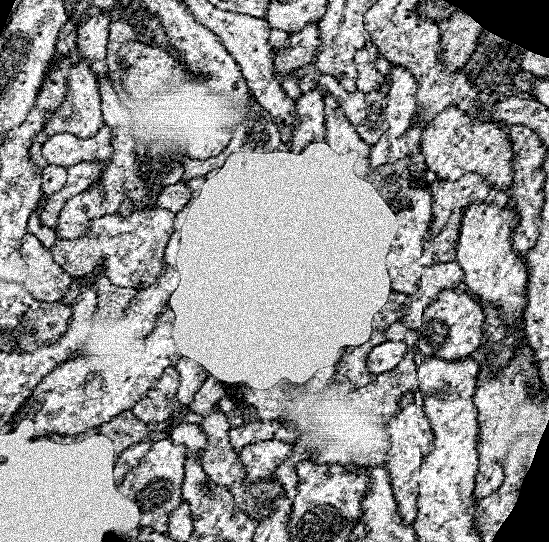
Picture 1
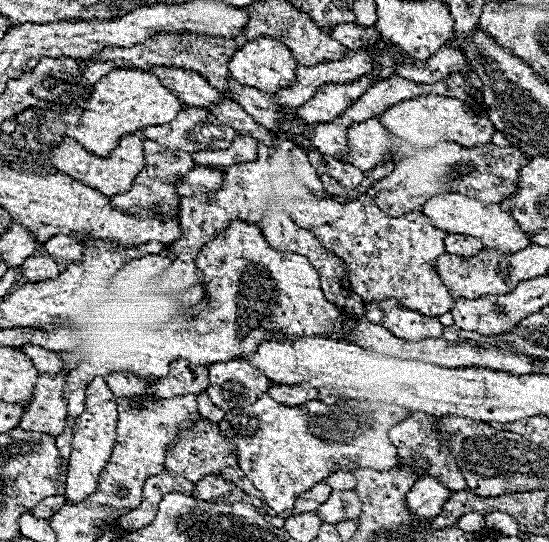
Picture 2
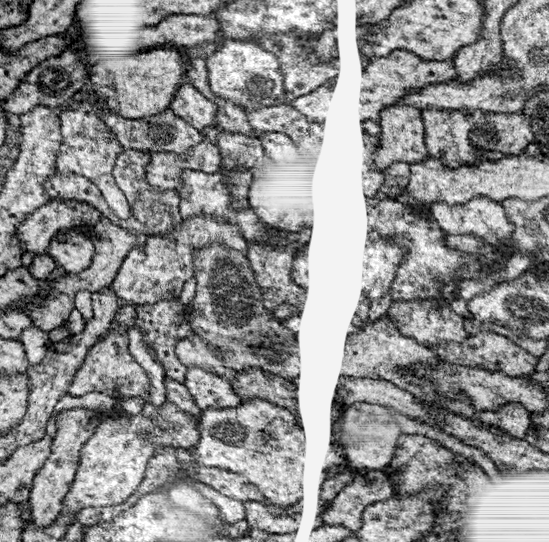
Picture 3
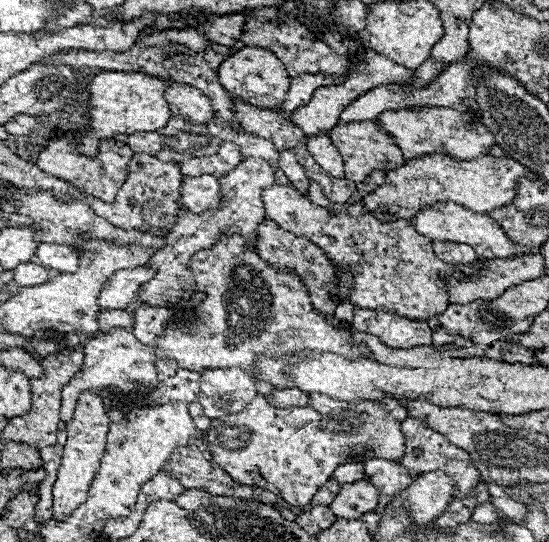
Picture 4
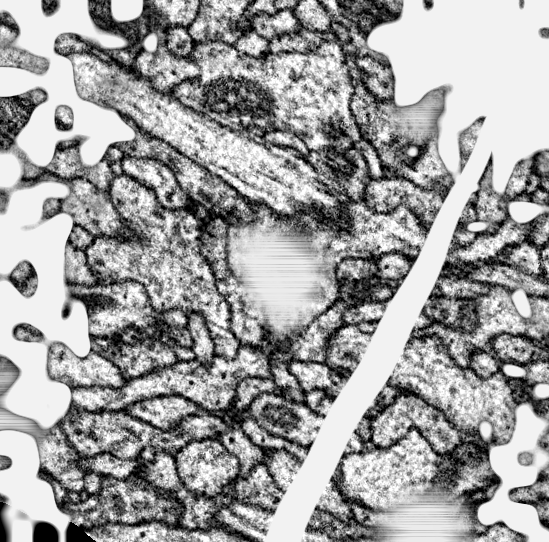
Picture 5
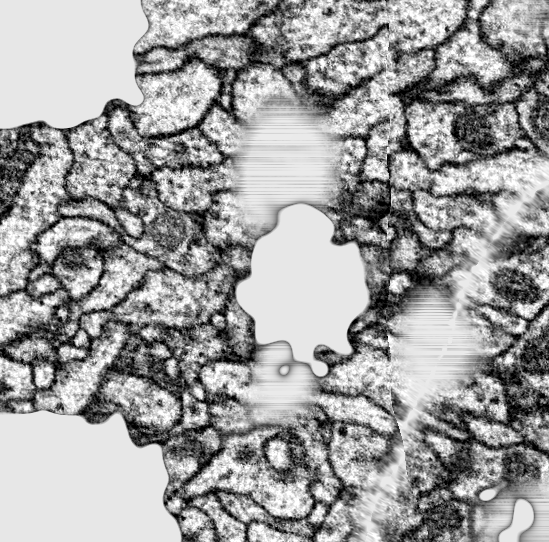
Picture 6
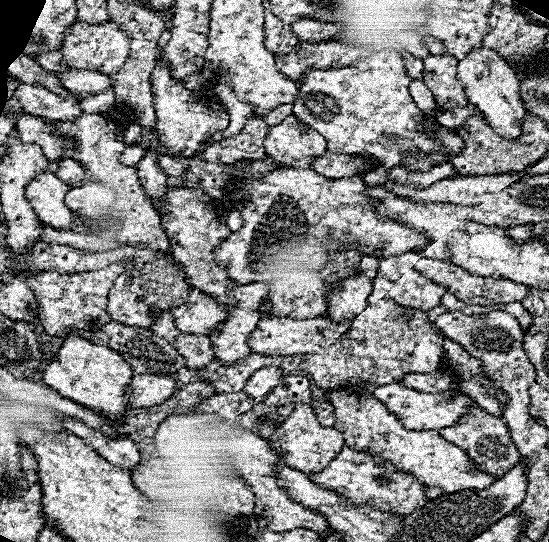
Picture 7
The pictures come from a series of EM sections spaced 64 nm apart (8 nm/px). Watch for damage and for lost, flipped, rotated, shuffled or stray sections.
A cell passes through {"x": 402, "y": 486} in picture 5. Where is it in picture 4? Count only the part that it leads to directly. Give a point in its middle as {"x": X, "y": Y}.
{"x": 121, "y": 103}

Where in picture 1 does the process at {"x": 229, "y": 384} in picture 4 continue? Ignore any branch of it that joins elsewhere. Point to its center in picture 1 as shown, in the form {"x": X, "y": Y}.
{"x": 173, "y": 197}

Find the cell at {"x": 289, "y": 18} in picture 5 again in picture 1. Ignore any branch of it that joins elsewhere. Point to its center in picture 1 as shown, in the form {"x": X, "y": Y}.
{"x": 45, "y": 281}

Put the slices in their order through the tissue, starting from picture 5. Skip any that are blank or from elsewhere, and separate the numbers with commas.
5, 2, 4, 7, 3, 6, 1

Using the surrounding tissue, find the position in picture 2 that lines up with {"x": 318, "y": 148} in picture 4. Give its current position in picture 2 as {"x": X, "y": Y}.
{"x": 329, "y": 141}

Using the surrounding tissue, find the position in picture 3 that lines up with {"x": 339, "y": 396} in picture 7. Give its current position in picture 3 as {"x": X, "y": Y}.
{"x": 408, "y": 196}

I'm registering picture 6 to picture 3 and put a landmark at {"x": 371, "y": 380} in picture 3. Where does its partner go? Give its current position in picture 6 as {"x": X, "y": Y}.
{"x": 351, "y": 399}

